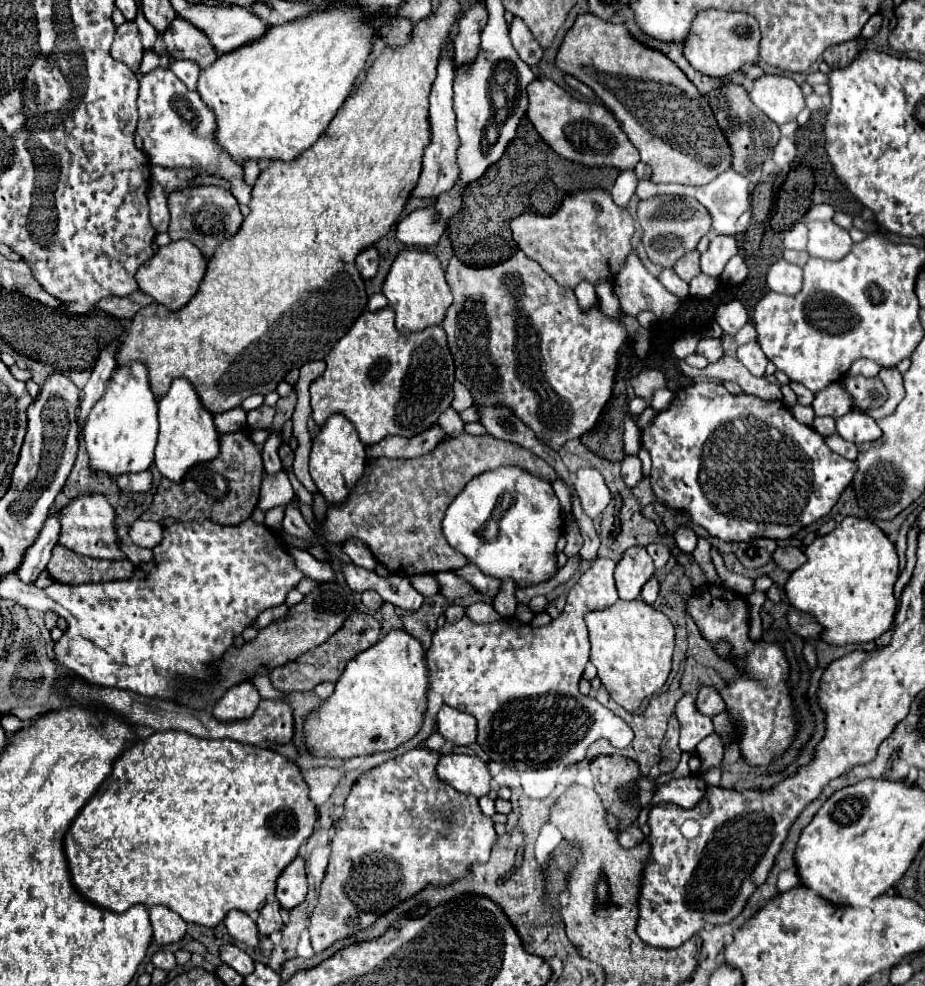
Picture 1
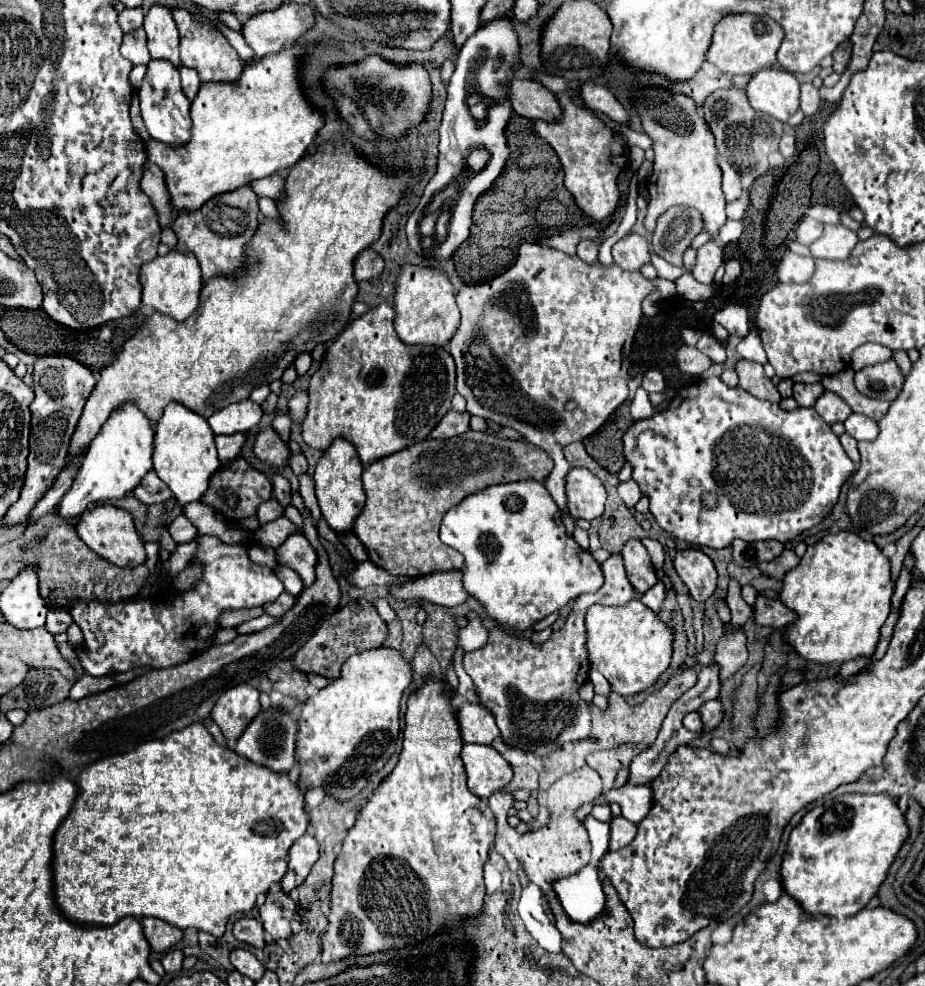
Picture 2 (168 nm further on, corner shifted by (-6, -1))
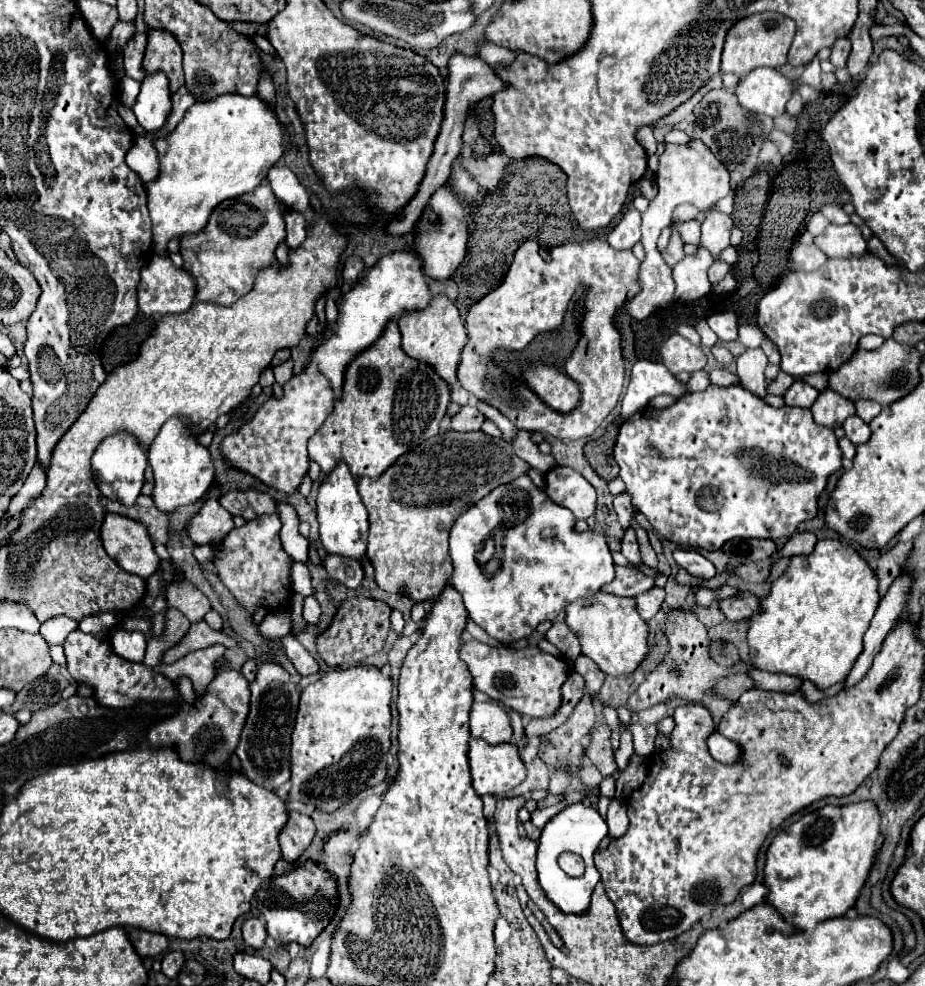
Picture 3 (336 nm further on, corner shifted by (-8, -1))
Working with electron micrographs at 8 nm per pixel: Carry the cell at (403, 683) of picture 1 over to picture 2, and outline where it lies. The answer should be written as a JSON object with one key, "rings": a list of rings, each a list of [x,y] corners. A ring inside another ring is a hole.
{"rings":[[[375,648],[369,652],[353,654],[341,668],[339,678],[331,684],[321,688],[315,696],[309,696],[303,702],[301,716],[299,716],[299,732],[297,732],[297,746],[295,756],[299,760],[301,776],[299,786],[303,790],[323,788],[327,796],[335,798],[337,802],[345,802],[357,796],[367,784],[371,774],[379,772],[385,762],[395,752],[395,740],[399,736],[399,704],[403,690],[411,684],[411,666],[403,660],[399,650],[389,648]]]}

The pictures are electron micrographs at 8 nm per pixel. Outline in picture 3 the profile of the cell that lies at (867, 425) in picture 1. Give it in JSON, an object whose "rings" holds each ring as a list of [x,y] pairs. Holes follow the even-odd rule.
{"rings":[[[849,416],[845,422],[843,422],[843,430],[845,430],[845,436],[857,446],[857,444],[863,444],[871,438],[871,428],[867,422],[863,422],[859,416]]]}

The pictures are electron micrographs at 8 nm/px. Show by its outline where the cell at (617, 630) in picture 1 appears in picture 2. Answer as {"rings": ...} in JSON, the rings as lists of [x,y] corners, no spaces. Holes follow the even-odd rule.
{"rings":[[[631,600],[625,606],[591,606],[585,614],[585,628],[591,668],[599,670],[609,680],[613,692],[621,696],[653,686],[671,662],[673,630],[639,600]]]}

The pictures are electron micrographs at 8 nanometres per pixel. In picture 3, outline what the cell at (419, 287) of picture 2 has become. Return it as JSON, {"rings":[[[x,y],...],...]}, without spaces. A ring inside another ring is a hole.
{"rings":[[[433,296],[429,300],[427,308],[401,314],[399,328],[401,328],[401,336],[403,336],[403,350],[411,358],[425,360],[431,366],[435,366],[435,370],[443,378],[447,378],[449,384],[453,384],[457,364],[459,364],[459,358],[461,358],[461,350],[463,350],[463,344],[465,344],[465,338],[467,338],[459,308],[447,296]]]}

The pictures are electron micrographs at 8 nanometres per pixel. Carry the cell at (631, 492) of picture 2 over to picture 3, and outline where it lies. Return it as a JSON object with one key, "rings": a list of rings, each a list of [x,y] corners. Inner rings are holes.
{"rings":[[[621,492],[621,494],[617,494],[615,500],[613,500],[613,506],[615,506],[615,510],[617,510],[617,516],[619,516],[621,526],[629,528],[629,522],[631,522],[631,516],[633,516],[631,494],[629,494],[629,492]]]}

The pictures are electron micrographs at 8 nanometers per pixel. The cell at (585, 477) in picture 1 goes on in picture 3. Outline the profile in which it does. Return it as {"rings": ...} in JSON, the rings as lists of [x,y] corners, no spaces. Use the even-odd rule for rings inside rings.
{"rings":[[[557,466],[547,472],[547,496],[559,504],[569,508],[577,520],[587,520],[597,510],[597,494],[595,488],[569,466]]]}

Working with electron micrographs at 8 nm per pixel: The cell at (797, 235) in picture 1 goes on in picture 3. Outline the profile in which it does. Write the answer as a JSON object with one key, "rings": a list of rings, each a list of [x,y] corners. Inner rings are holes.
{"rings":[[[815,212],[815,214],[809,216],[809,220],[807,220],[807,230],[809,230],[813,236],[819,236],[819,234],[827,228],[827,224],[829,224],[829,220],[825,220],[825,218],[821,216],[821,212]]]}

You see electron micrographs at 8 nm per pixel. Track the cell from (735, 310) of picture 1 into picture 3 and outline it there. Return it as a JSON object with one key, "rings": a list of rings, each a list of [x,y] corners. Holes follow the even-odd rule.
{"rings":[[[733,310],[711,314],[707,318],[709,328],[721,338],[721,340],[737,340],[739,338],[739,324],[737,324],[737,314]]]}

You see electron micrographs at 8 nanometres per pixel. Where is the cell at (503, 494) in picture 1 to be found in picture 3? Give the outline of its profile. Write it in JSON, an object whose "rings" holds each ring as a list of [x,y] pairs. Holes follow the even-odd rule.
{"rings":[[[527,474],[495,488],[455,520],[449,534],[449,554],[455,568],[451,582],[463,596],[471,620],[499,642],[527,638],[539,622],[555,620],[575,598],[599,592],[615,576],[605,536],[593,530],[577,532],[575,516],[567,508],[555,506]]]}

